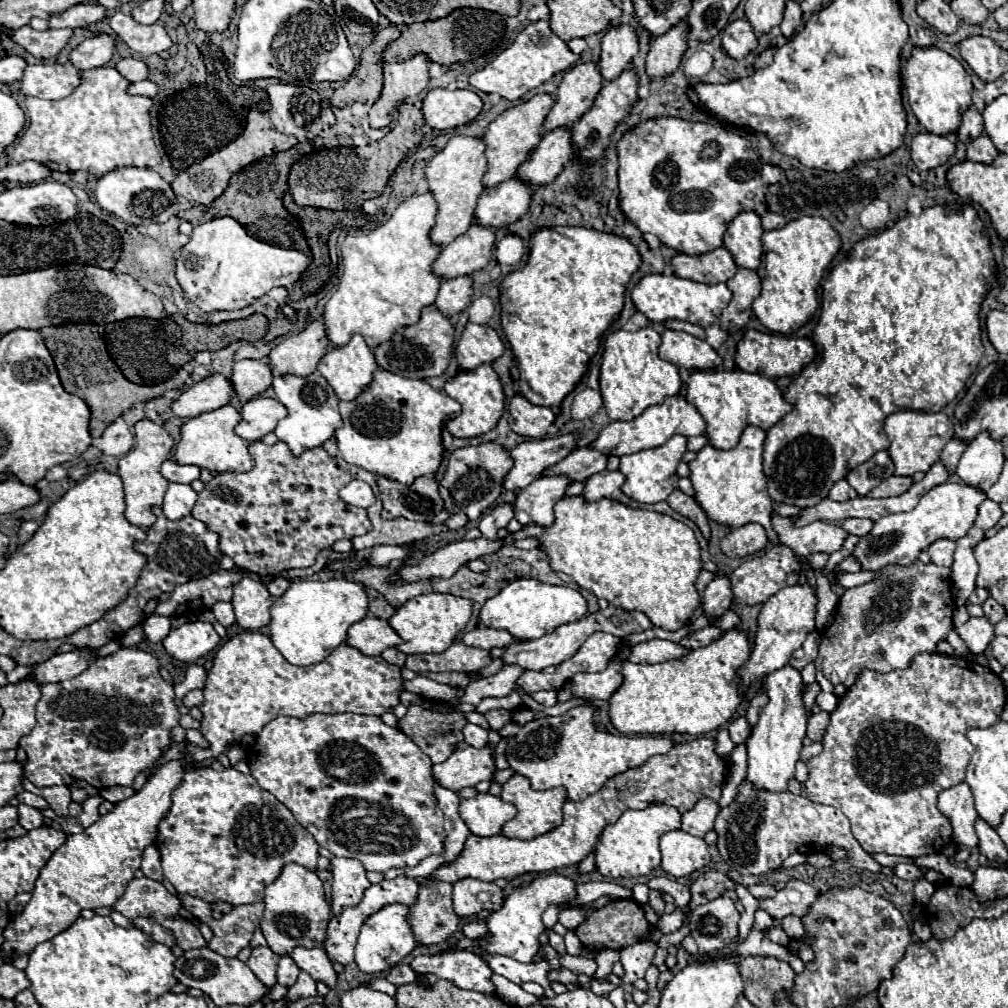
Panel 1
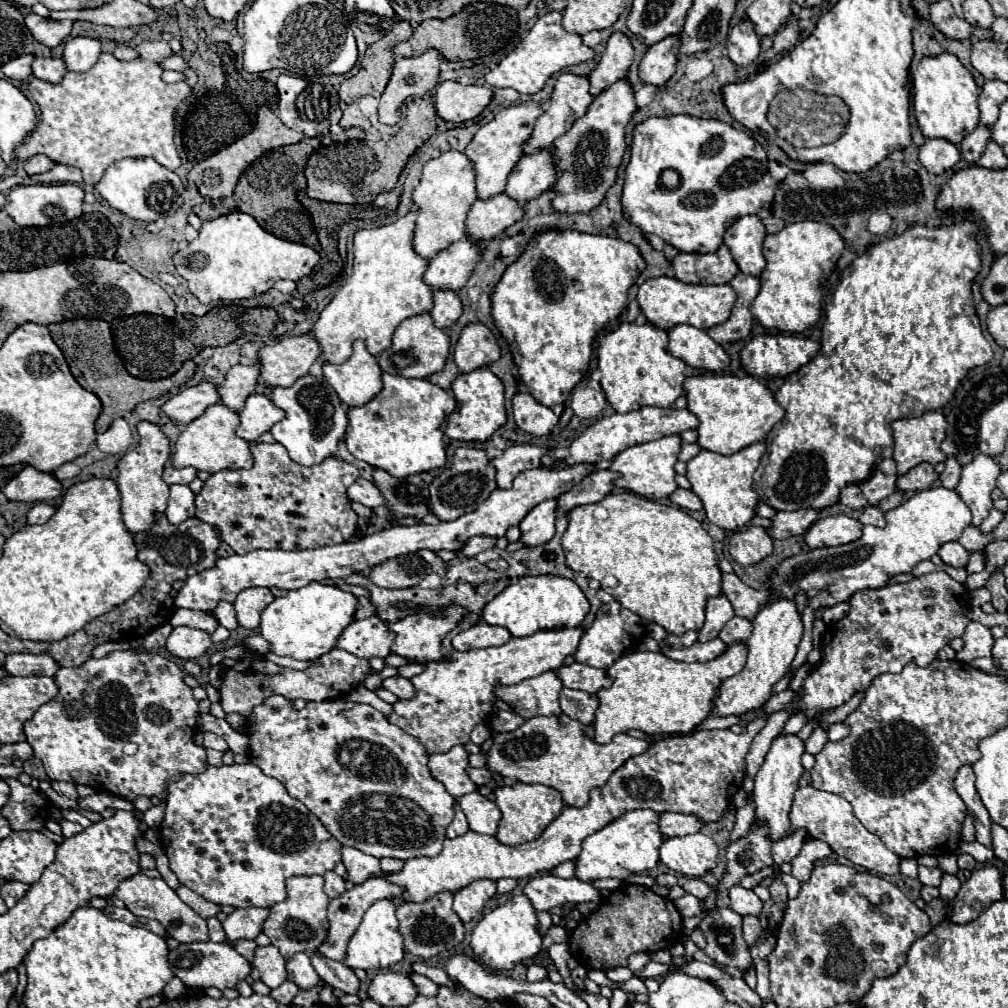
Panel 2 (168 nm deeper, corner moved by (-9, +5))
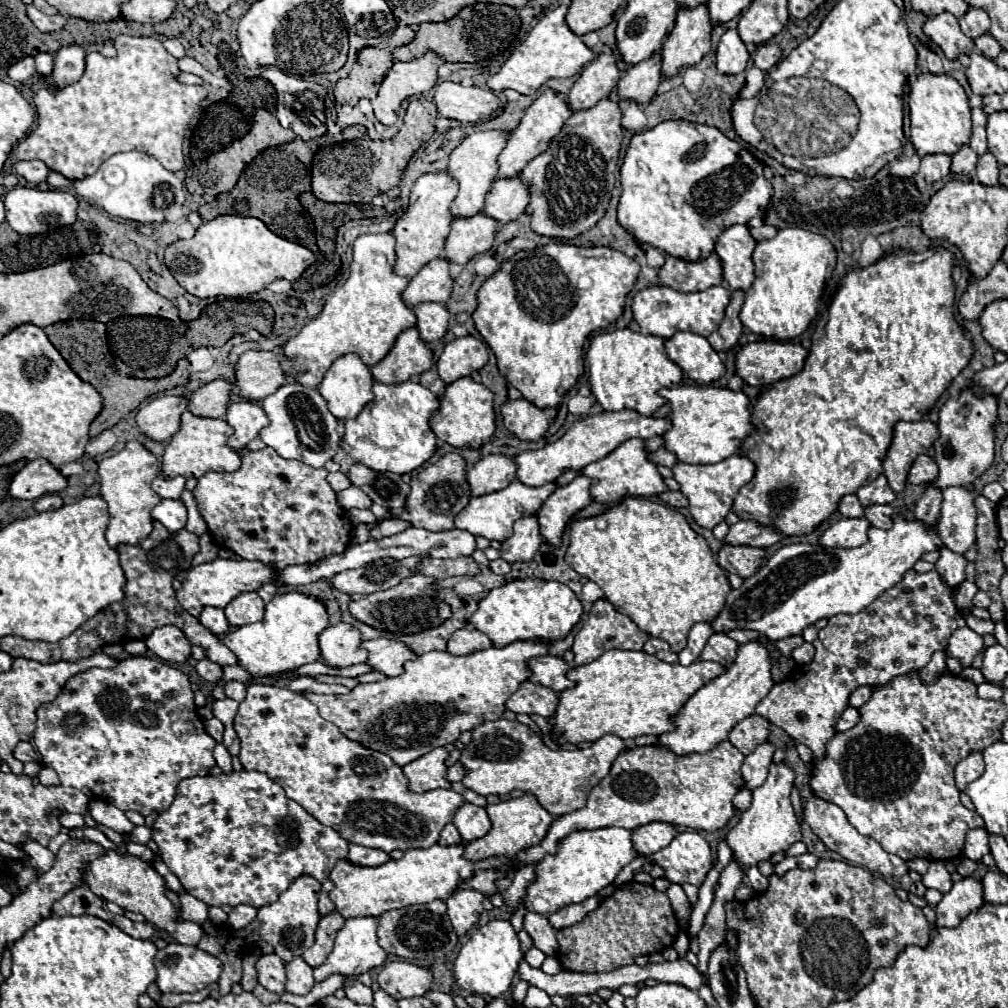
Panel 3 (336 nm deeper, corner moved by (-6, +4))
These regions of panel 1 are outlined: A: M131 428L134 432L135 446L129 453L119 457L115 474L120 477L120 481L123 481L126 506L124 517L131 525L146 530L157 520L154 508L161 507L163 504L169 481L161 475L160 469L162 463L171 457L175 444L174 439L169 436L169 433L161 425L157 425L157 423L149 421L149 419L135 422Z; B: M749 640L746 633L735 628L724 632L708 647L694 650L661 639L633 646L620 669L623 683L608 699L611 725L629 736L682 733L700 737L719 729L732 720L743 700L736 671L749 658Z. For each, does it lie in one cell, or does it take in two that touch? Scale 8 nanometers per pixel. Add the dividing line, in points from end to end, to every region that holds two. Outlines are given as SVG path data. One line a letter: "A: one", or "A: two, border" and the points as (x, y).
A: one
B: two, border (692, 650), (680, 658), (672, 658), (663, 662), (647, 663), (628, 660)

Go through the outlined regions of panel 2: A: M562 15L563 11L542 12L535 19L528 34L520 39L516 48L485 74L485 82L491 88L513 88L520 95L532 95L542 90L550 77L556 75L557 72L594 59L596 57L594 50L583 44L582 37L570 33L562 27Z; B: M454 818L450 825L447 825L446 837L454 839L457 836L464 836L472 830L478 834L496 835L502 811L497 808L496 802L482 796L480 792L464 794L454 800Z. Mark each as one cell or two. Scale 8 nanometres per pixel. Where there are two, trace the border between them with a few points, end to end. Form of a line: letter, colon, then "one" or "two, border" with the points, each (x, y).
A: one
B: two, border (457, 799), (464, 814), (470, 829)

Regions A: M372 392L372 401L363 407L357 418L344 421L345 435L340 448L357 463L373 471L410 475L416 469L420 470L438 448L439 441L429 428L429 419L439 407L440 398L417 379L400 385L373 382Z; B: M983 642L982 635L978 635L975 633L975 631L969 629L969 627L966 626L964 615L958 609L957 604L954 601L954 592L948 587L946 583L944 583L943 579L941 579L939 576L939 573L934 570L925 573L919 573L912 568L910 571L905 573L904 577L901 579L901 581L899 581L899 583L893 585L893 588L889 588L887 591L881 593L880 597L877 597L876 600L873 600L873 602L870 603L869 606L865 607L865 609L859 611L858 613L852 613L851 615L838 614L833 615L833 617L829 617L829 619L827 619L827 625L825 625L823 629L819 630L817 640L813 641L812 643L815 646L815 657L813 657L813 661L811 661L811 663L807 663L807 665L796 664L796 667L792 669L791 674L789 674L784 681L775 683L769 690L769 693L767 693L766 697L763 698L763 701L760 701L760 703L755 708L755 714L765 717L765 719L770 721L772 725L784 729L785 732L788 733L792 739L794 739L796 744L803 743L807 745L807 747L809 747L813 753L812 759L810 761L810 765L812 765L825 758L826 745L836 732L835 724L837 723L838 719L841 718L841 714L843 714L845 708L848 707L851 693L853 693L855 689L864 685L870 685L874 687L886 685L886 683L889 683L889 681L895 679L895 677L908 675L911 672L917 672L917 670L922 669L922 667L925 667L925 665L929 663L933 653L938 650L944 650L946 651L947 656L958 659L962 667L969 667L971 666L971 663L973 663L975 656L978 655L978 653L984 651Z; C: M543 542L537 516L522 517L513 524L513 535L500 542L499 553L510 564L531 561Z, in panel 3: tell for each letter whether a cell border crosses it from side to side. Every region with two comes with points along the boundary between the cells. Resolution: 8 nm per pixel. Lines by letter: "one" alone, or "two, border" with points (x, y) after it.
A: one
B: two, border (966, 626), (958, 628), (948, 638), (944, 649)
C: one

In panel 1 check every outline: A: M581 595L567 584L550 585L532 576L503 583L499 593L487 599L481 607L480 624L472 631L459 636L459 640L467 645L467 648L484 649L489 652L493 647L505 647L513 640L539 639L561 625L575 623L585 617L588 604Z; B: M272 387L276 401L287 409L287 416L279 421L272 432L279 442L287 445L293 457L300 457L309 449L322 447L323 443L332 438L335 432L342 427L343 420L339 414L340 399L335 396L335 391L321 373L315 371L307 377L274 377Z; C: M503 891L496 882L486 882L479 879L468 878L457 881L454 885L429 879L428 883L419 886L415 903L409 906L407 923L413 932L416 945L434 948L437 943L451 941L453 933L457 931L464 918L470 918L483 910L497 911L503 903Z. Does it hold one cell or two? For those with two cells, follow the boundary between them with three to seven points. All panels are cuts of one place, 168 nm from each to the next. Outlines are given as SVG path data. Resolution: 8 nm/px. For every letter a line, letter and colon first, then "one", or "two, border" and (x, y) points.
A: two, border (480, 624), (490, 628), (506, 630), (514, 639)
B: one
C: two, border (453, 885), (451, 890), (452, 909), (462, 921)

